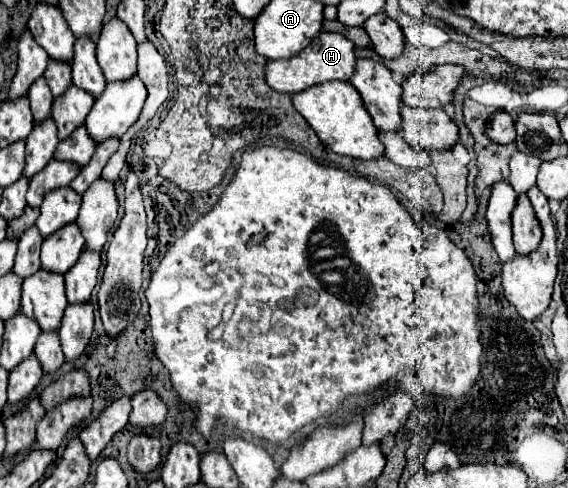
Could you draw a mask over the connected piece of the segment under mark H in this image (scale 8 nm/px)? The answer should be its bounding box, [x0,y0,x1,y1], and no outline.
[265,32,355,94]

